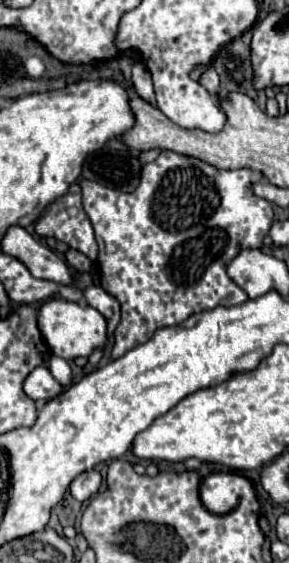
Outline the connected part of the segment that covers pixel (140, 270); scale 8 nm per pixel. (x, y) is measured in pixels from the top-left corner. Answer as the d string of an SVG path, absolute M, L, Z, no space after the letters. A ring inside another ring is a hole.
M162 151L158 159L142 165L140 183L134 193L122 193L96 181L80 181L82 205L90 217L96 243L102 287L122 305L122 321L116 327L112 359L122 357L134 345L146 343L156 329L186 321L192 313L214 309L218 305L232 307L248 301L248 295L226 275L226 265L242 251L242 237L248 235L248 249L262 247L262 239L272 225L272 205L252 193L252 183L264 175L252 169L220 171L196 157ZM180 243L180 271L176 249Z

